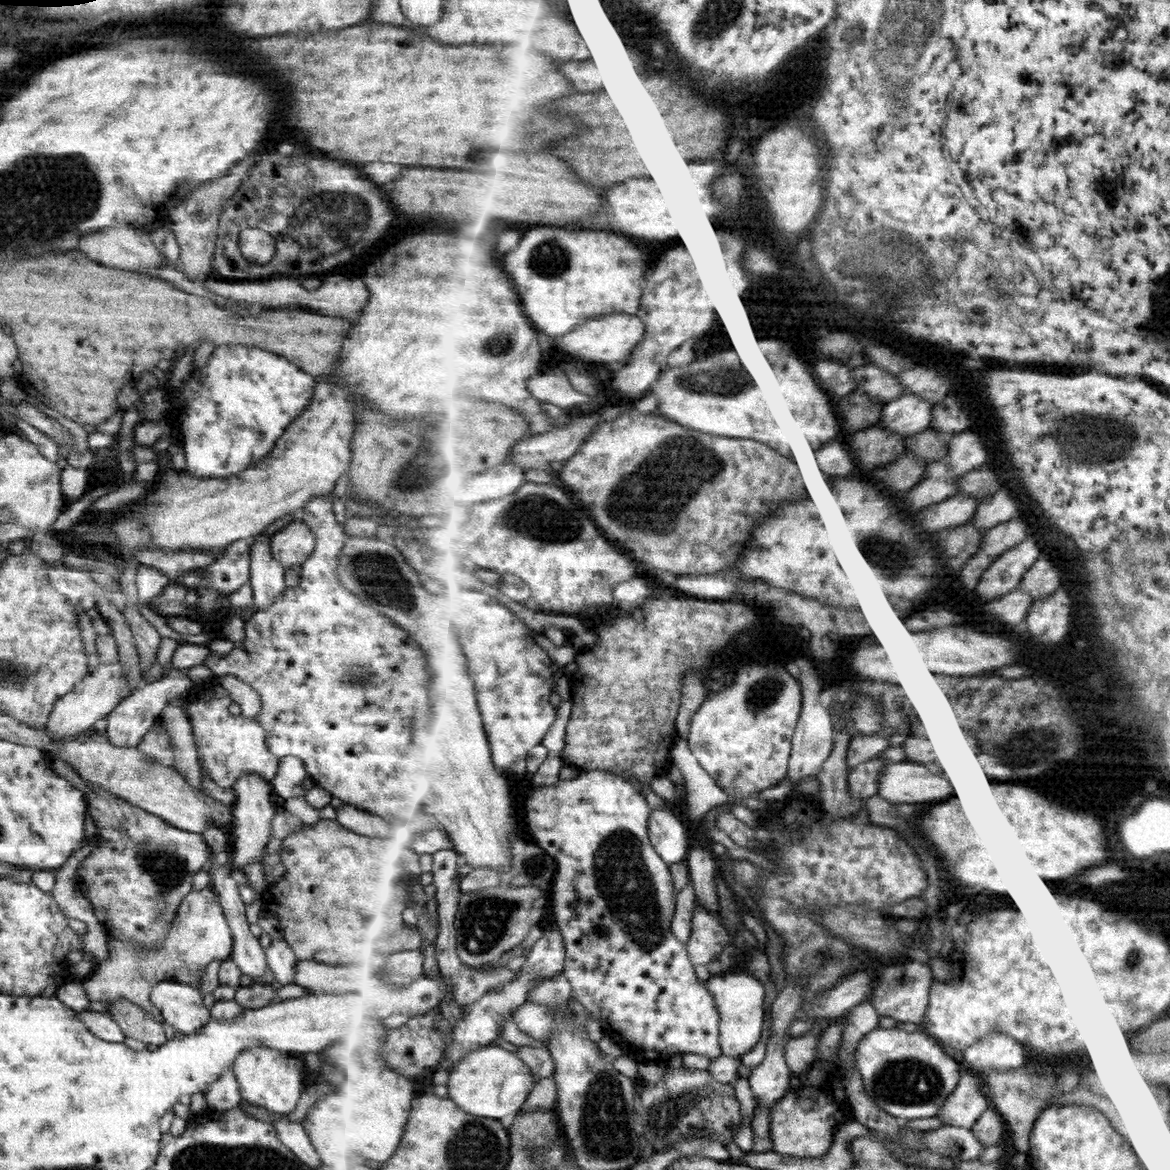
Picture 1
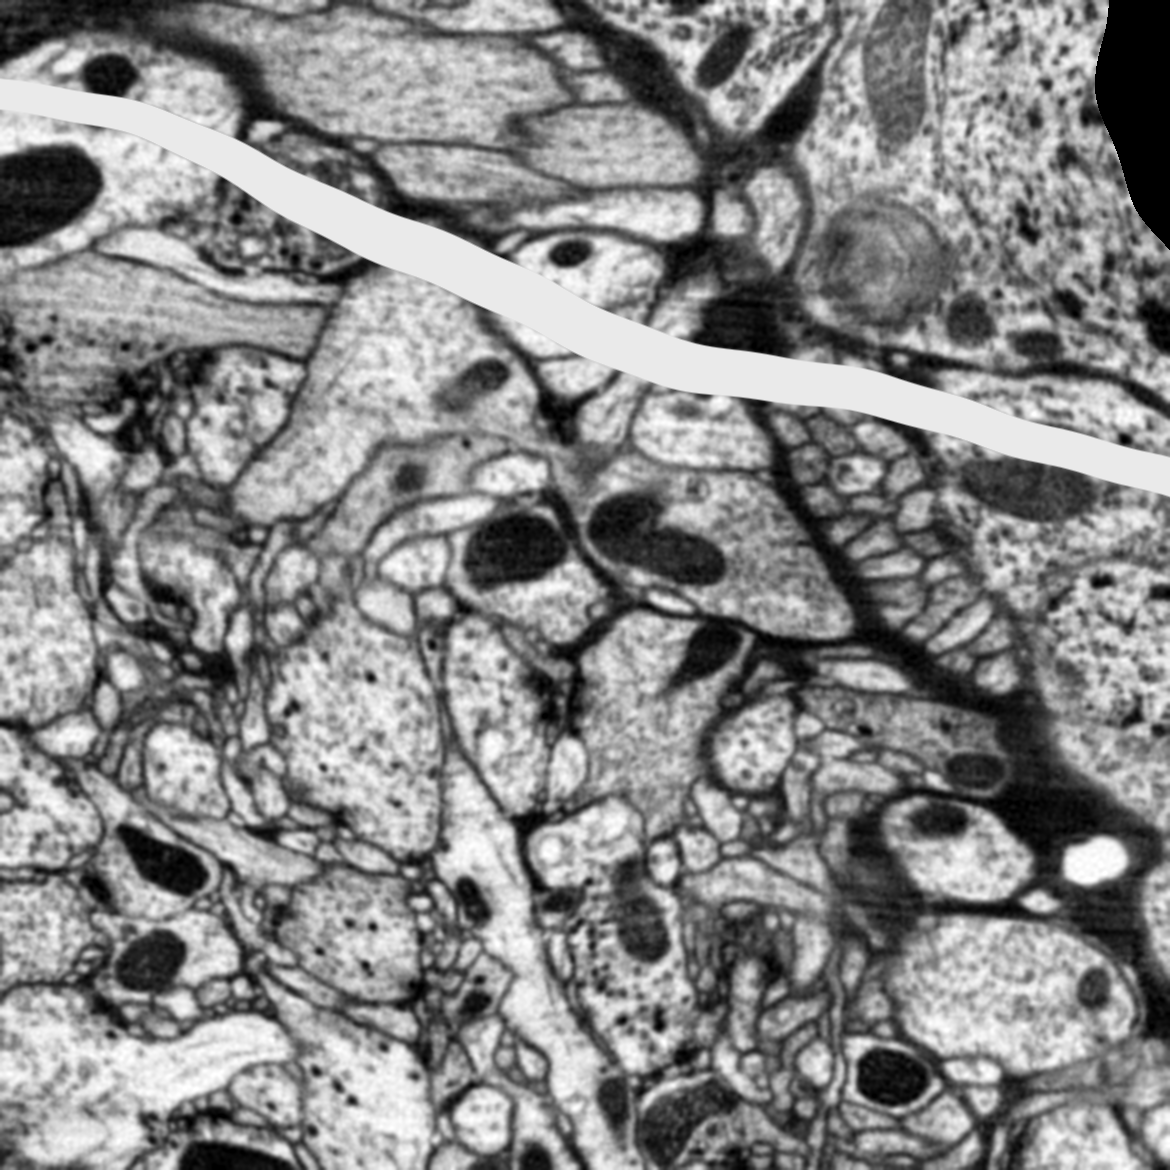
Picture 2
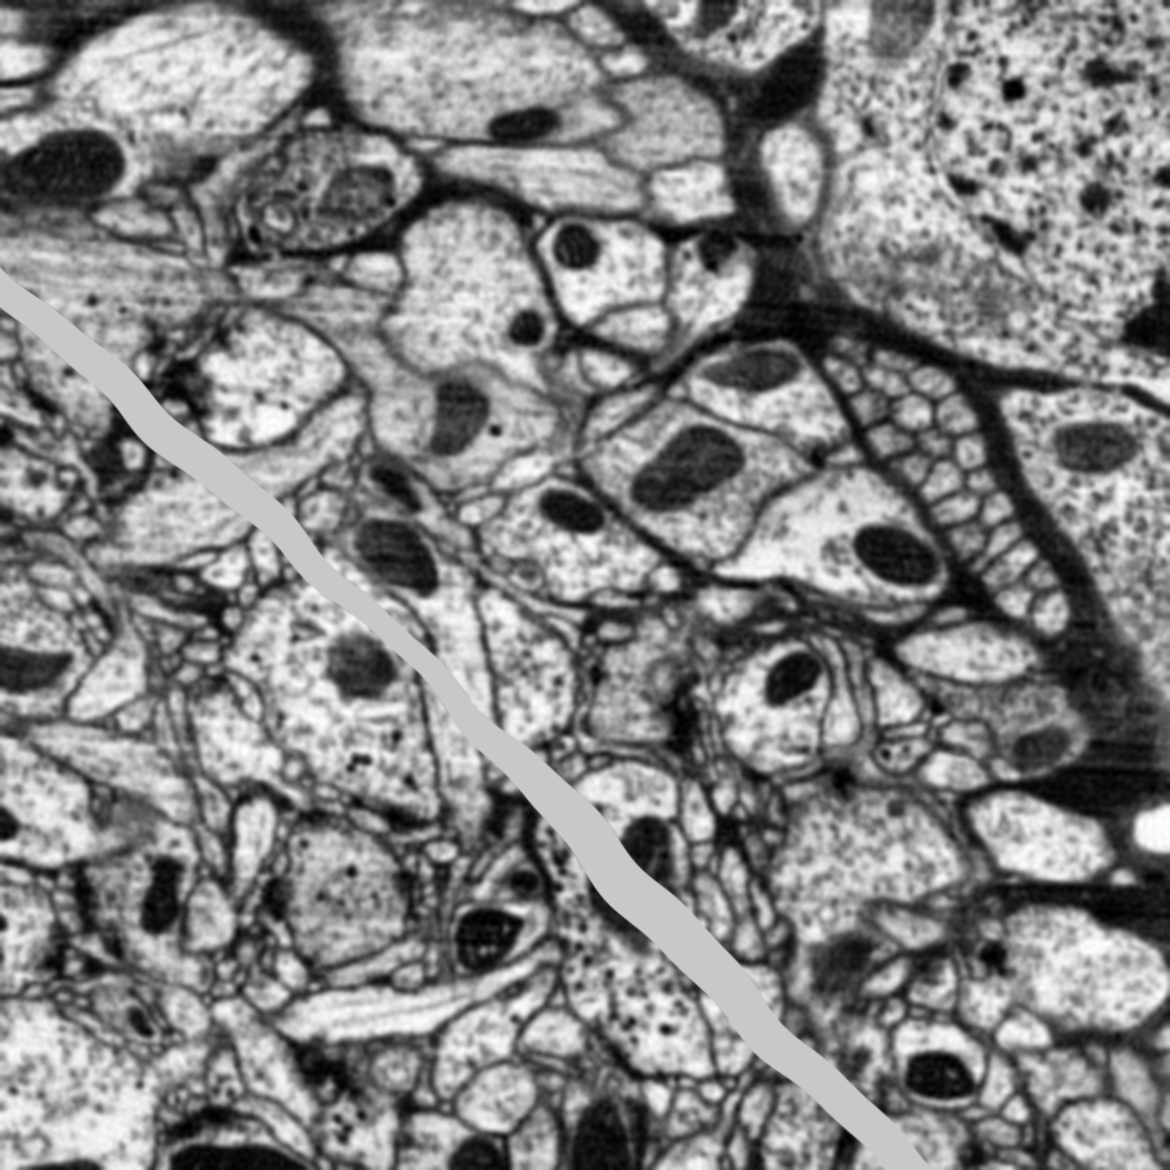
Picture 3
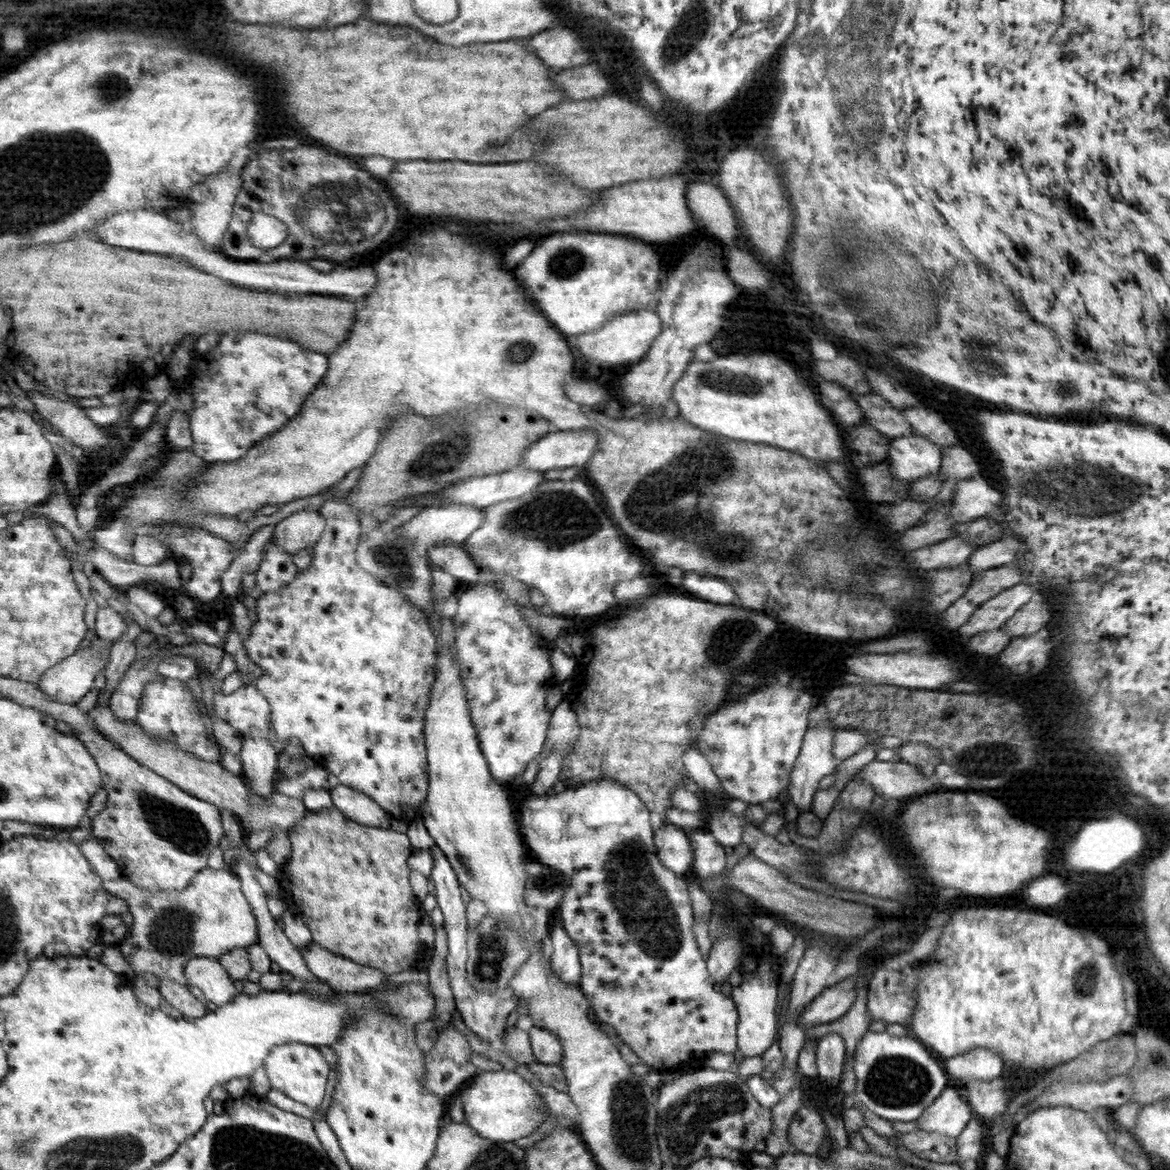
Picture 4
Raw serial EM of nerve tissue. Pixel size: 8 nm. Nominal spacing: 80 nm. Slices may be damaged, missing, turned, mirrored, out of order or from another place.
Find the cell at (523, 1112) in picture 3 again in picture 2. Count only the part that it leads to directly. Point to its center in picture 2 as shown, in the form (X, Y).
(483, 1117)

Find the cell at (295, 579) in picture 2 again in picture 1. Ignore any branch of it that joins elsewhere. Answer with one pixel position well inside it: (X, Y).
(292, 546)

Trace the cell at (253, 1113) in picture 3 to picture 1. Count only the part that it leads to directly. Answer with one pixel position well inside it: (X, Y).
(295, 1136)

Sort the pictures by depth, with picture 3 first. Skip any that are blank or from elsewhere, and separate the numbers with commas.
3, 1, 4, 2

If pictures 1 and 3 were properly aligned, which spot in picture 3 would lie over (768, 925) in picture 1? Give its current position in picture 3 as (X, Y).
(794, 911)

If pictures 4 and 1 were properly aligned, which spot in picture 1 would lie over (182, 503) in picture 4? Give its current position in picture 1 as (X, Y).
(182, 528)

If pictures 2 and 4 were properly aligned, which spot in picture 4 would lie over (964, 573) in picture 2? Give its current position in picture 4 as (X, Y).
(995, 569)

